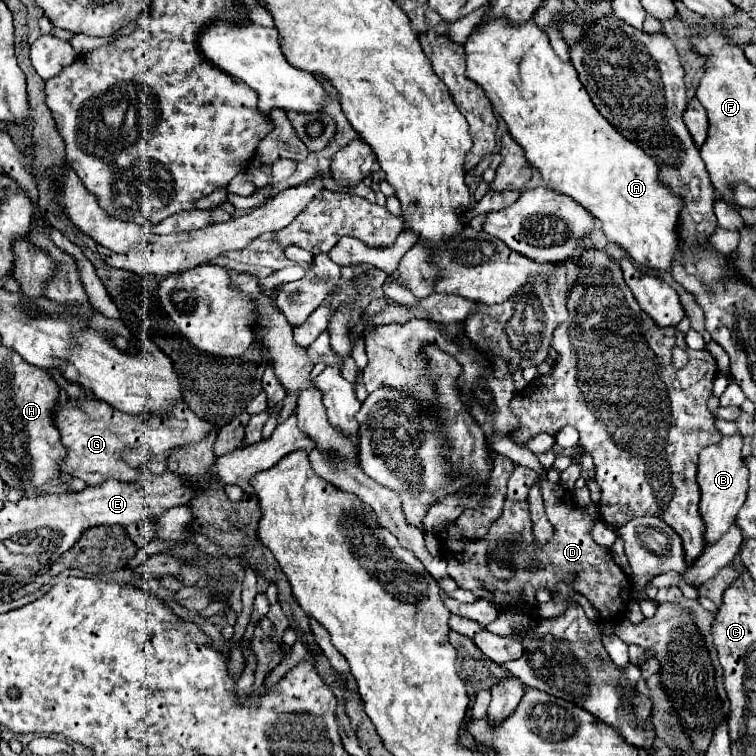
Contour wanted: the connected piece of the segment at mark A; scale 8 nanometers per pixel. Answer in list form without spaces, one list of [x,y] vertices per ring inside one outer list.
[[[494,19],[494,23],[482,23],[482,27],[474,27],[474,31],[470,33],[470,37],[468,37],[466,43],[464,43],[464,51],[466,51],[466,77],[472,79],[474,83],[478,83],[478,85],[484,89],[486,97],[488,97],[490,103],[494,105],[494,111],[506,121],[508,133],[510,133],[512,139],[518,141],[518,145],[522,147],[522,151],[524,151],[524,155],[526,155],[526,159],[528,159],[528,163],[540,171],[544,183],[546,183],[550,189],[572,197],[572,199],[574,199],[576,203],[580,203],[586,211],[590,211],[590,213],[602,223],[602,229],[604,229],[606,237],[608,237],[610,241],[622,245],[638,265],[652,267],[652,269],[670,269],[670,263],[672,263],[674,253],[676,253],[676,249],[678,249],[676,225],[678,225],[678,213],[680,213],[680,209],[682,209],[682,205],[684,205],[682,199],[680,199],[680,197],[674,197],[674,195],[668,191],[668,187],[658,181],[658,165],[656,165],[638,145],[634,145],[632,141],[628,141],[626,137],[622,137],[622,135],[598,113],[598,109],[596,109],[594,103],[590,101],[590,95],[586,93],[584,85],[580,83],[580,79],[578,79],[578,75],[576,75],[576,69],[574,69],[570,63],[562,61],[562,59],[552,51],[546,33],[544,33],[542,29],[538,29],[532,19],[528,19],[526,23],[522,23],[522,25],[518,25],[518,27],[514,27],[512,23],[506,23],[506,19]]]

